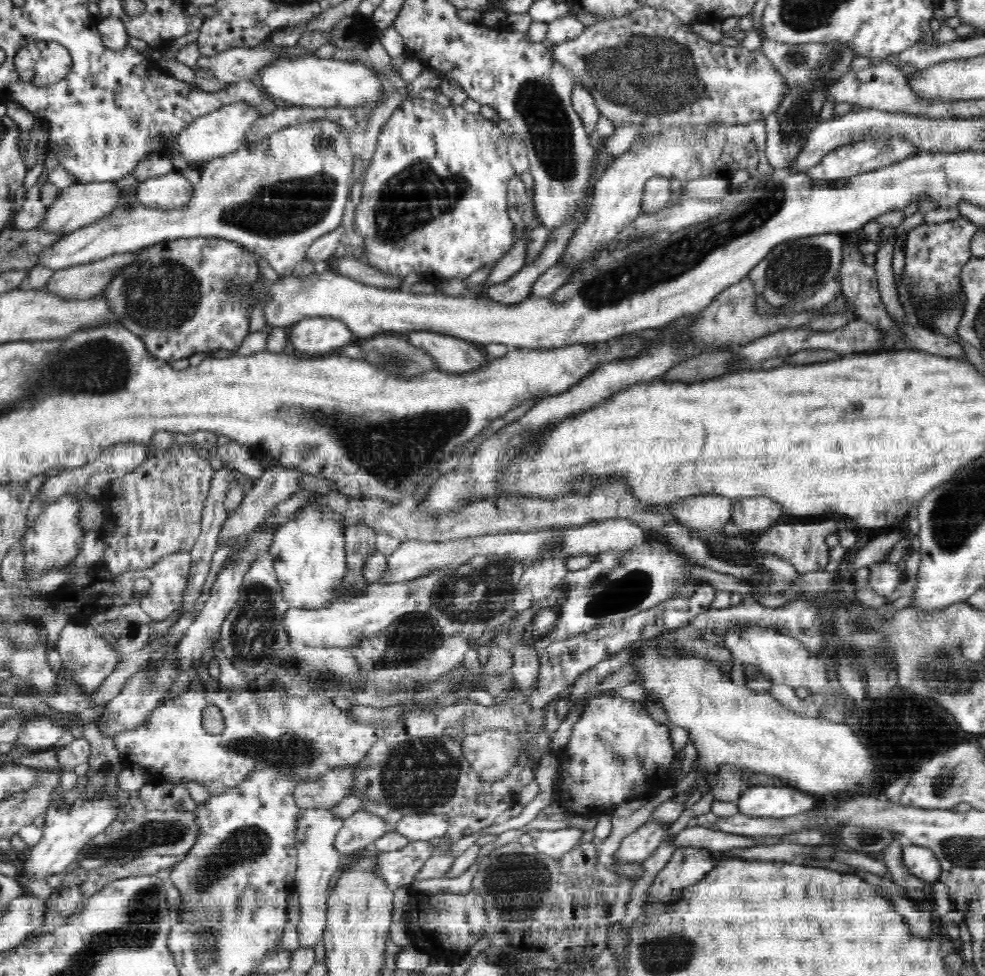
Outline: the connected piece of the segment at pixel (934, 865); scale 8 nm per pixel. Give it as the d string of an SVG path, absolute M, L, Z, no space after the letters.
M905 843L902 848L902 859L904 859L904 865L908 867L908 871L924 882L934 883L939 880L941 864L929 846Z

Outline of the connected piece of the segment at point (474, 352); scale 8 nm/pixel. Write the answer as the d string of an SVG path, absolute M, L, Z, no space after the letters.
M414 330L408 333L408 341L424 350L436 363L434 368L444 372L467 373L478 369L486 360L472 342L447 333Z

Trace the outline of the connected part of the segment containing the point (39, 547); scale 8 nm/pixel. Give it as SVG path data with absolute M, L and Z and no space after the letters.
M68 494L60 497L56 502L46 505L40 516L36 519L34 526L29 527L22 538L25 555L25 566L35 570L39 576L42 576L43 569L58 568L70 561L72 557L78 556L81 549L81 538L86 531L80 527L80 505L83 500L77 501L74 494Z

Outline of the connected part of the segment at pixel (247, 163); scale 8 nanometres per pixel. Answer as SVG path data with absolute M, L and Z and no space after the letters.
M326 120L304 121L302 124L295 124L283 128L282 130L278 130L278 132L274 132L274 134L270 134L270 136L264 137L248 147L243 147L236 150L236 152L207 160L204 164L202 164L202 169L200 170L200 181L194 184L194 194L192 194L192 201L188 207L183 207L181 210L162 211L158 208L148 208L146 206L136 205L135 208L130 211L124 212L122 210L118 210L114 212L114 214L102 218L93 224L80 229L75 229L71 233L67 234L64 239L58 240L58 243L53 244L53 246L48 250L42 252L36 265L42 265L48 268L52 267L52 269L58 270L72 265L86 264L89 262L94 262L95 260L102 260L103 258L113 254L136 251L163 241L191 239L196 237L214 237L237 242L241 246L244 246L244 248L247 248L247 250L251 253L259 254L266 259L278 275L286 276L287 273L291 273L294 270L294 267L298 264L298 262L304 260L309 246L318 237L321 237L324 233L328 234L335 228L342 225L341 223L342 217L344 216L344 209L346 208L346 203L348 202L348 192L350 192L348 183L352 178L350 175L352 174L352 168L354 166L353 159L356 156L351 148L350 139L348 139L341 131L344 130L341 130L340 126L334 122L328 122Z

